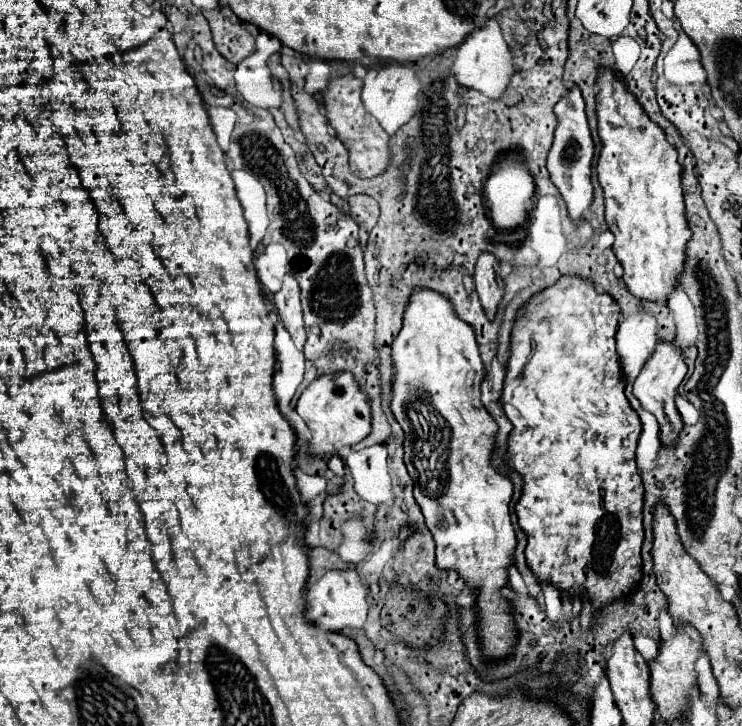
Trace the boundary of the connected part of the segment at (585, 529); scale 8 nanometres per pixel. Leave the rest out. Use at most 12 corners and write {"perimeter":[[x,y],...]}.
{"perimeter":[[617,300],[519,308],[501,408],[527,564],[595,612],[641,578]]}

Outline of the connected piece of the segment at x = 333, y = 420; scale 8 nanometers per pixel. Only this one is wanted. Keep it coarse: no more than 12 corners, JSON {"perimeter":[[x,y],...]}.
{"perimeter":[[353,374],[315,378],[295,412],[309,454],[335,456],[371,430]]}

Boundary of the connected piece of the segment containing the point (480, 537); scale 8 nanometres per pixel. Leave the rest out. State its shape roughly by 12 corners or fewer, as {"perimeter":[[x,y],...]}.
{"perimeter":[[417,288],[391,412],[437,566],[481,590],[483,656],[517,638],[499,592],[513,486],[489,464],[475,332]]}

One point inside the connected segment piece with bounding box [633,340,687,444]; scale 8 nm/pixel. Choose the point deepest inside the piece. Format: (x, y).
(655, 387)

